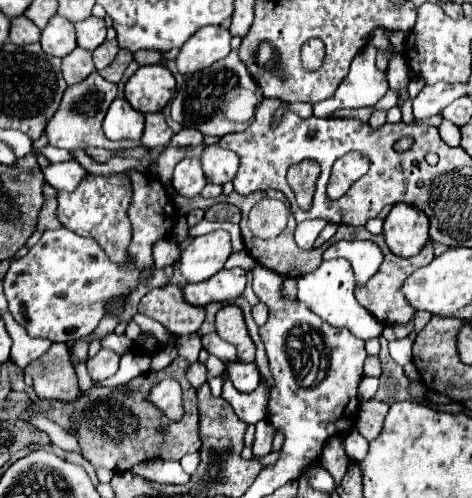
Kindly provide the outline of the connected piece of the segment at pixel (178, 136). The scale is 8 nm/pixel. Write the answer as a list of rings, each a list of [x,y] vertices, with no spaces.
[[[181,129],[171,139],[171,147],[197,147],[201,143],[203,143],[203,135],[193,129]]]

